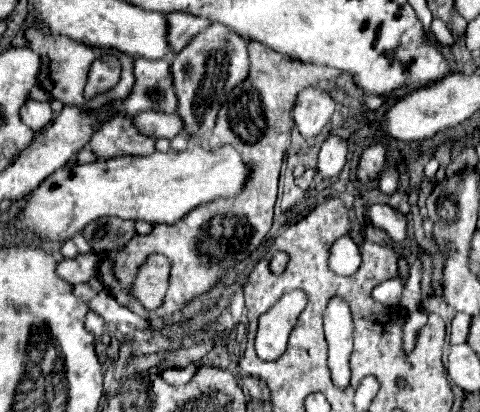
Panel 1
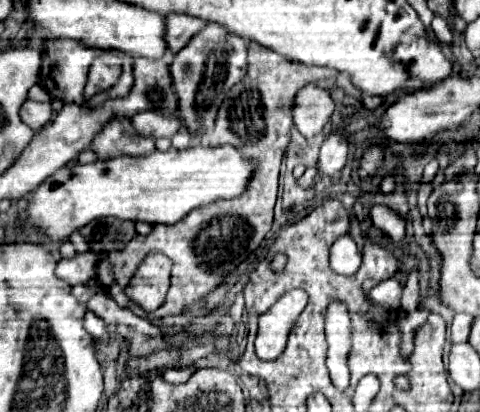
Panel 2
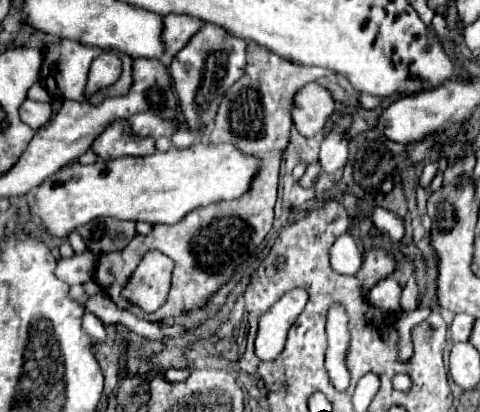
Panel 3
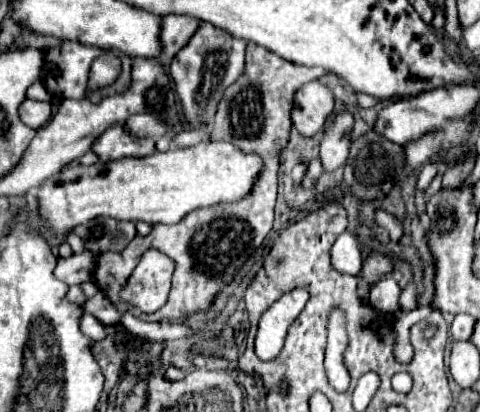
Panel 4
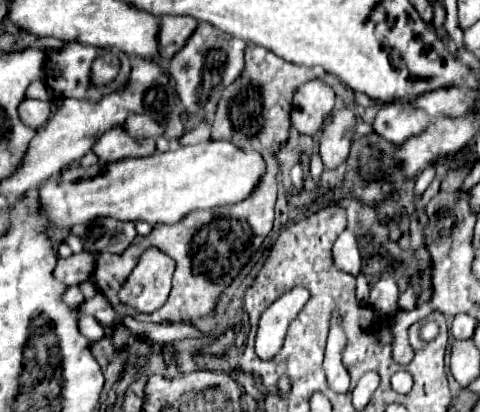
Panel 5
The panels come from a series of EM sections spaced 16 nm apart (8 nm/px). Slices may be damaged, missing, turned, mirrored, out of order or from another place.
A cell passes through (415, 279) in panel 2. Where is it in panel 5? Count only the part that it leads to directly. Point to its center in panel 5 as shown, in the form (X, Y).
(407, 302)

